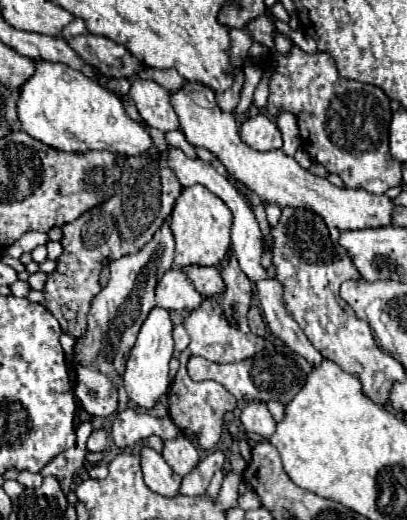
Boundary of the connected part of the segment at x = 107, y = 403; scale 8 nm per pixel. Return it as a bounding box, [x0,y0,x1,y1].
[73,218,175,418]

